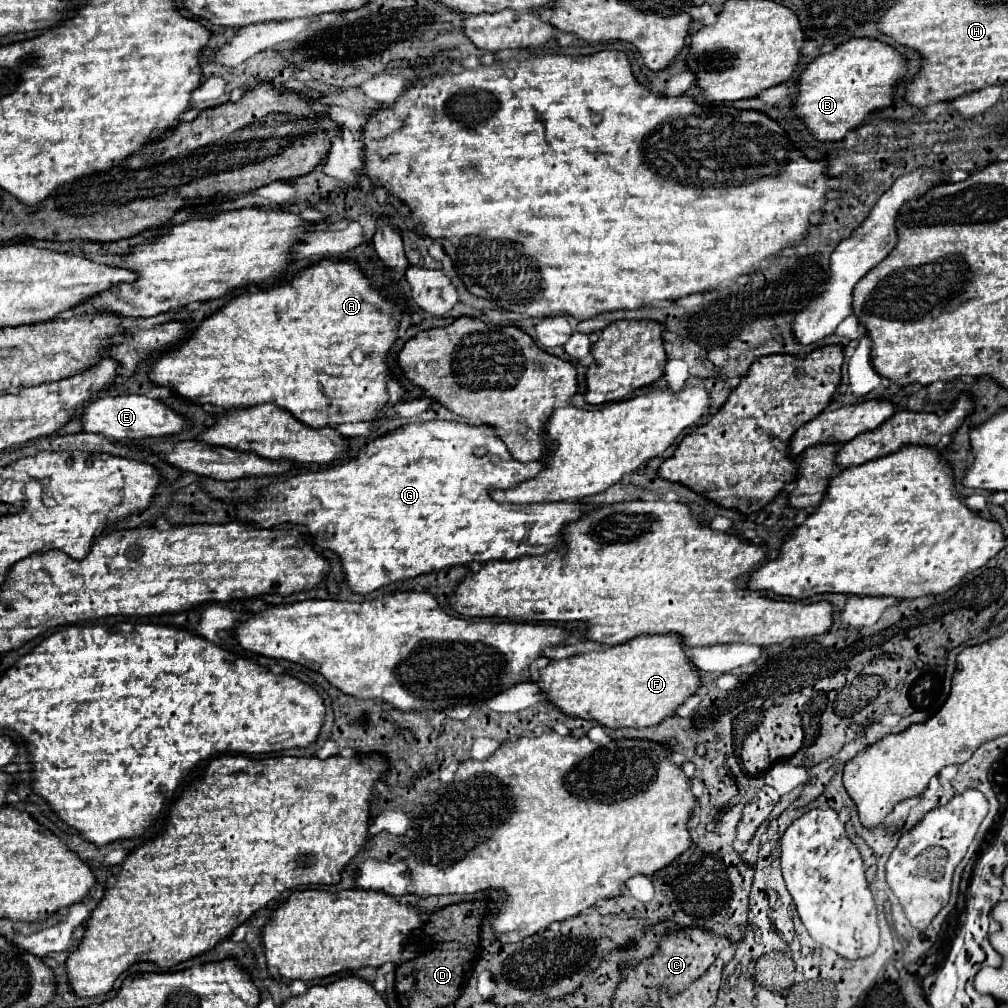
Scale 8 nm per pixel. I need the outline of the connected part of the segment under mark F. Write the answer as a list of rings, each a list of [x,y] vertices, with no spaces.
[[[678,634],[666,636],[638,636],[626,644],[612,646],[604,652],[586,652],[580,656],[552,660],[544,670],[540,670],[538,678],[540,688],[546,692],[548,702],[554,702],[562,712],[570,716],[580,716],[586,720],[596,720],[608,728],[646,728],[656,726],[662,720],[674,716],[676,708],[686,702],[686,698],[694,696],[700,688],[700,672],[694,668],[686,654],[686,644]]]

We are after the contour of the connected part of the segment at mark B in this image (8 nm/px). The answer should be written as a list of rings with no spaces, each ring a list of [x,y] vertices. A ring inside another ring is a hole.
[[[852,38],[830,54],[812,60],[800,74],[798,116],[804,118],[816,140],[842,140],[876,110],[894,102],[894,86],[906,74],[908,60],[898,50],[874,38]]]

